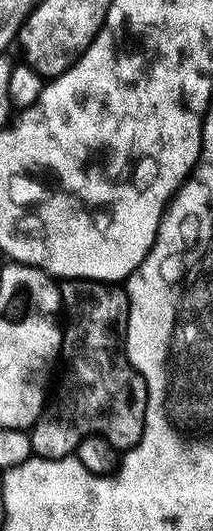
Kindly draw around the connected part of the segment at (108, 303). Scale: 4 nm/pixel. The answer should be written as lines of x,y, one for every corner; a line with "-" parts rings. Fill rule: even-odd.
65,279
59,285
61,291
61,308
63,310
63,336
61,339
61,353
63,361
65,357
65,386
57,393
57,398
50,400
41,413
41,418
34,423
33,428
28,430
30,437
30,447
32,452
39,457
46,457
49,461
57,461
61,457
68,457
76,454
80,441
87,436
101,436
110,442
113,447
128,447
143,435
145,426
145,412
147,411
147,383
143,375
137,373
136,367
130,362
124,352
119,351
125,344
127,335
127,315
129,314
129,297
120,284
107,281
79,281
76,279

